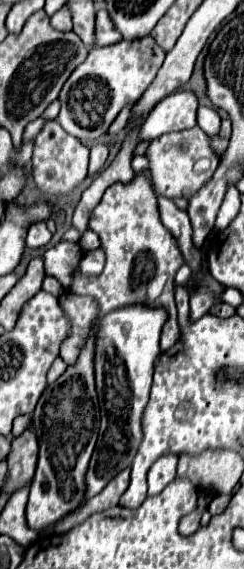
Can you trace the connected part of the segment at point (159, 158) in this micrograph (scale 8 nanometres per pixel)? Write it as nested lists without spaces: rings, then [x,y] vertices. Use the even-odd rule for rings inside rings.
[[[200,126],[186,128],[180,132],[170,132],[170,134],[156,138],[150,144],[146,156],[150,160],[150,176],[152,176],[152,182],[156,186],[156,194],[170,198],[170,200],[180,198],[180,196],[186,200],[192,198],[212,178],[212,174],[218,166],[218,154],[212,150],[212,138]],[[198,158],[208,158],[212,162],[212,166],[202,174],[194,172],[194,162]]]

